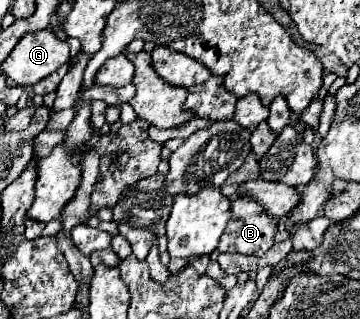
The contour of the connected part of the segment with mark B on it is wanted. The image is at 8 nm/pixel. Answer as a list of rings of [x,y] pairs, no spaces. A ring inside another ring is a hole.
[[[236,198],[230,206],[232,218],[218,242],[218,252],[238,252],[262,256],[270,250],[278,232],[274,218],[266,216],[258,202]]]

